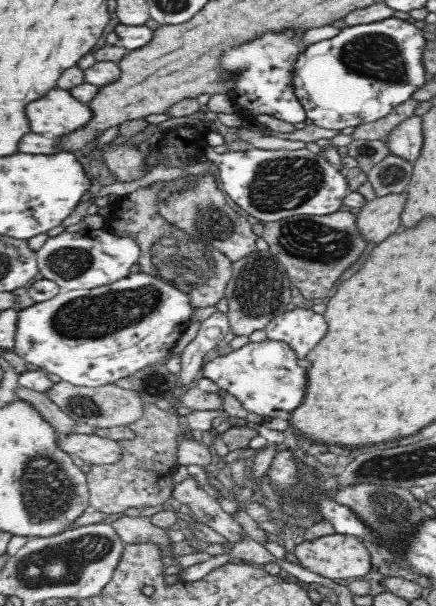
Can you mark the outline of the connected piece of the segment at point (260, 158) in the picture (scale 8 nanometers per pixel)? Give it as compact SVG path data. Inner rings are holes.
M209 145L200 150L216 163L218 180L228 198L238 204L252 221L274 222L296 215L323 217L340 210L349 193L344 172L322 154L302 150L257 150L216 153Z

